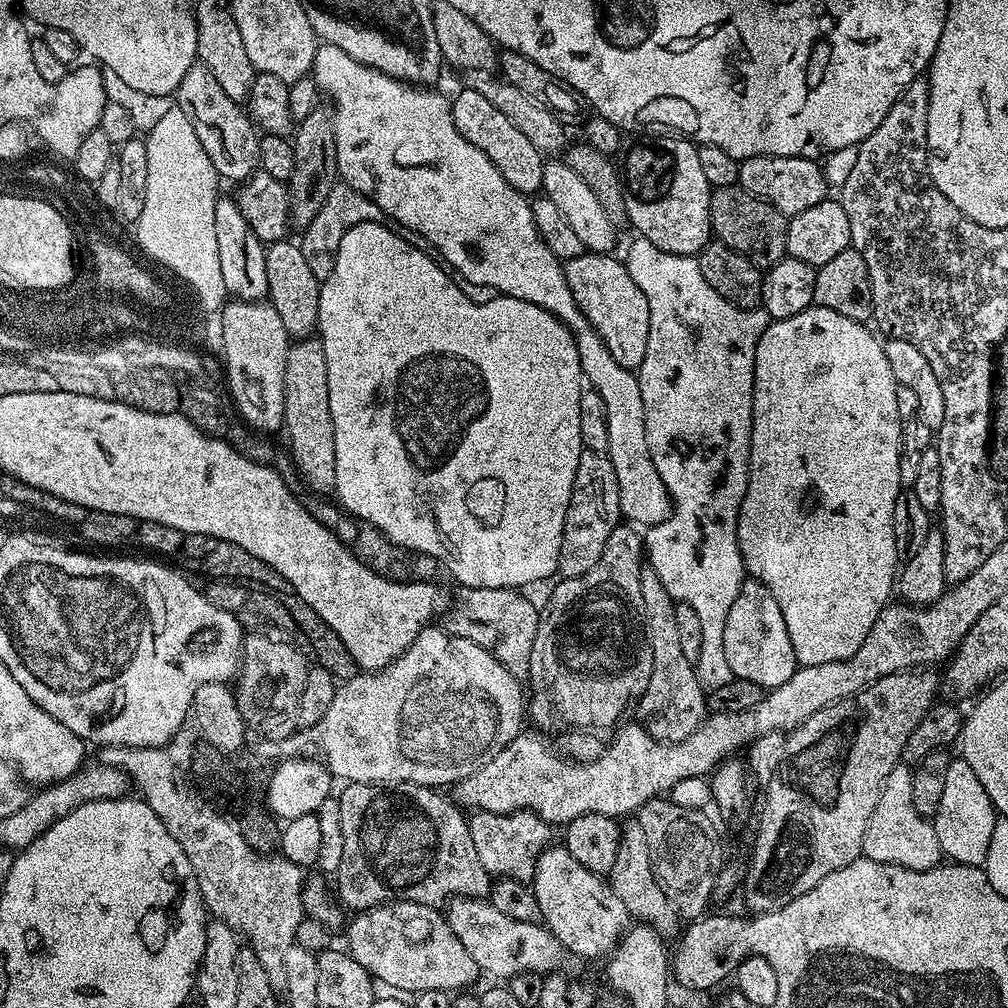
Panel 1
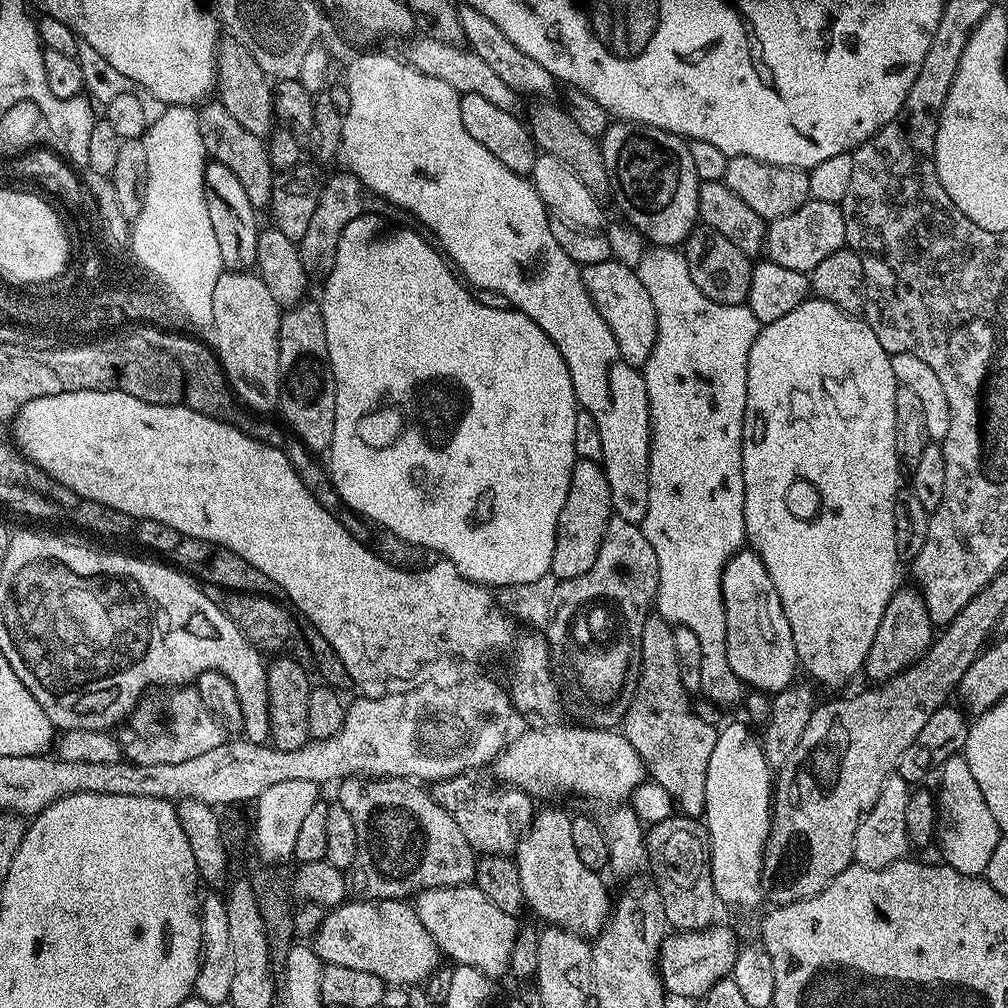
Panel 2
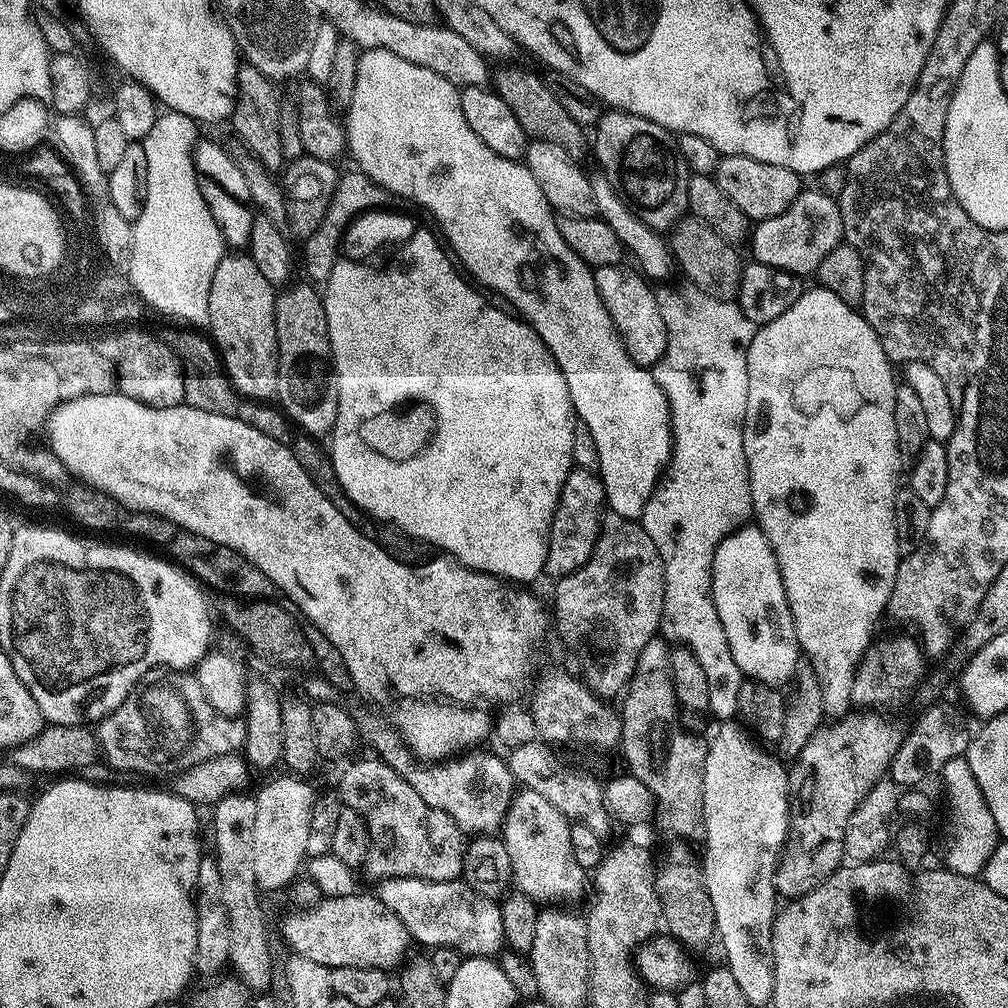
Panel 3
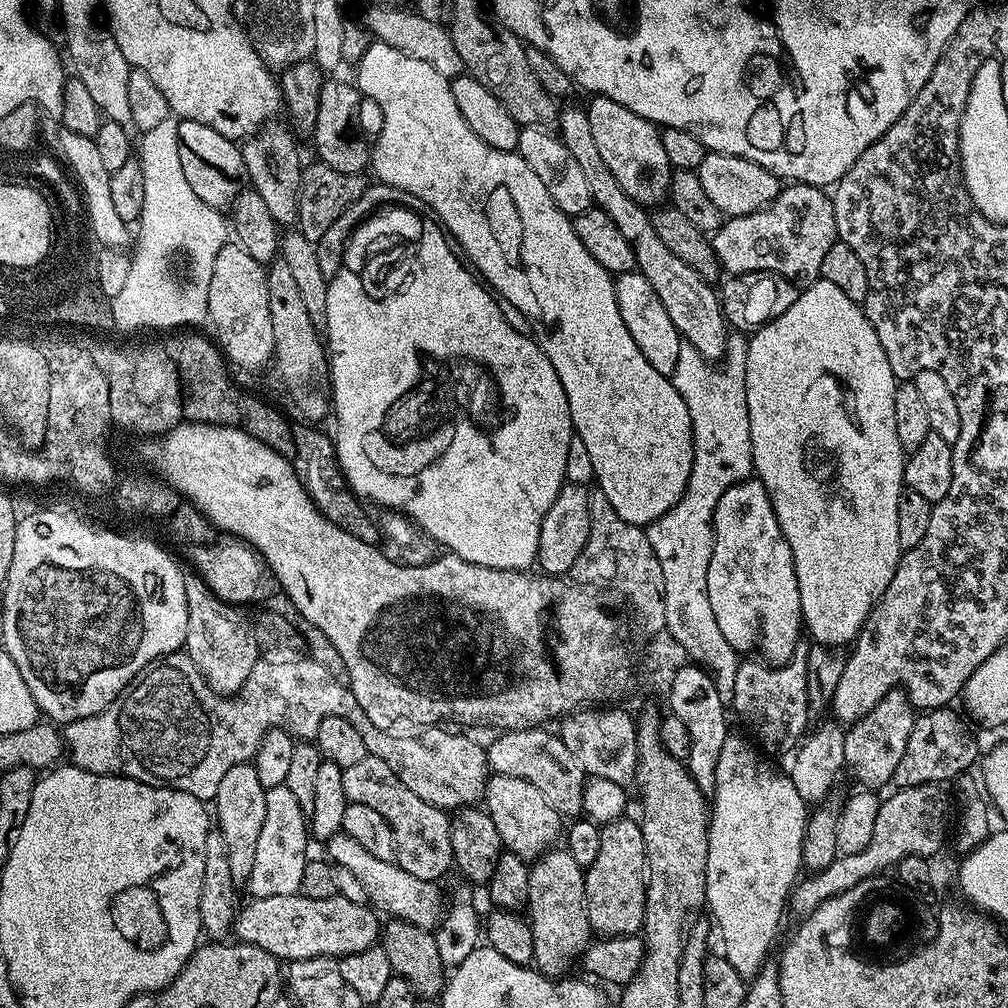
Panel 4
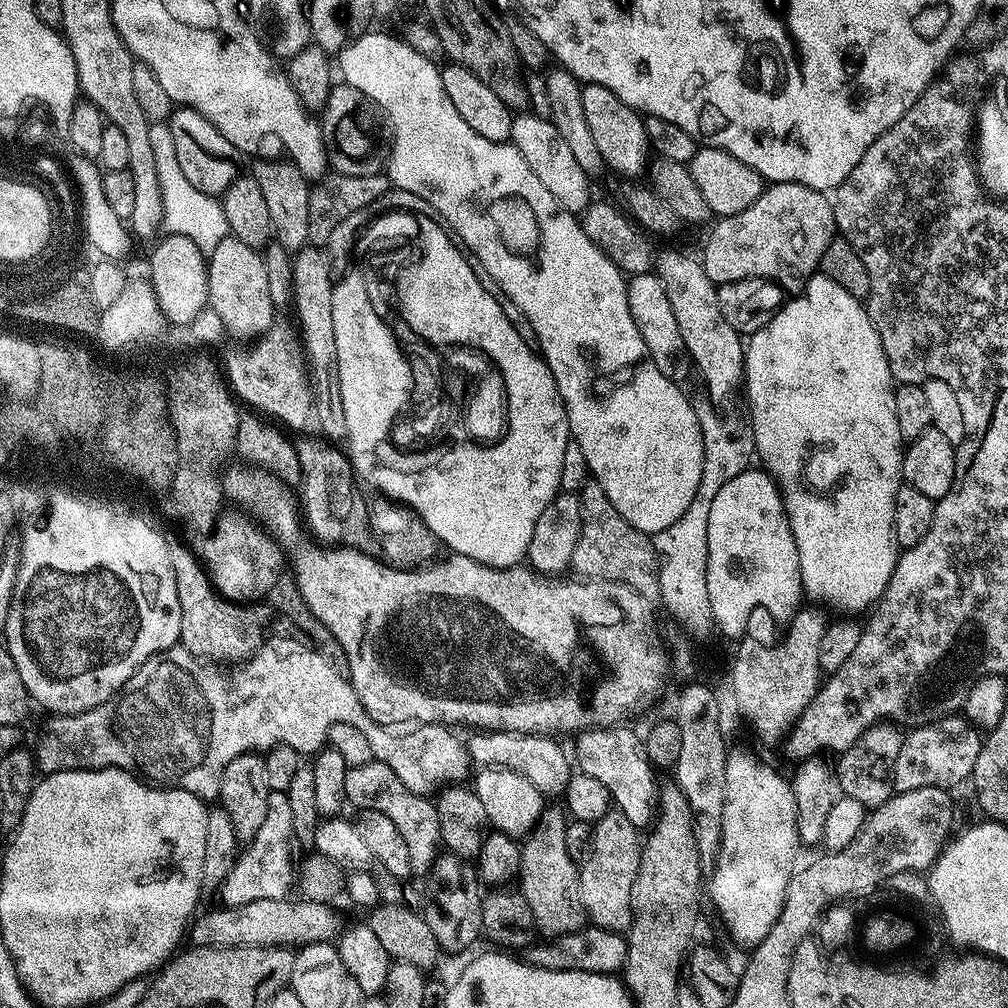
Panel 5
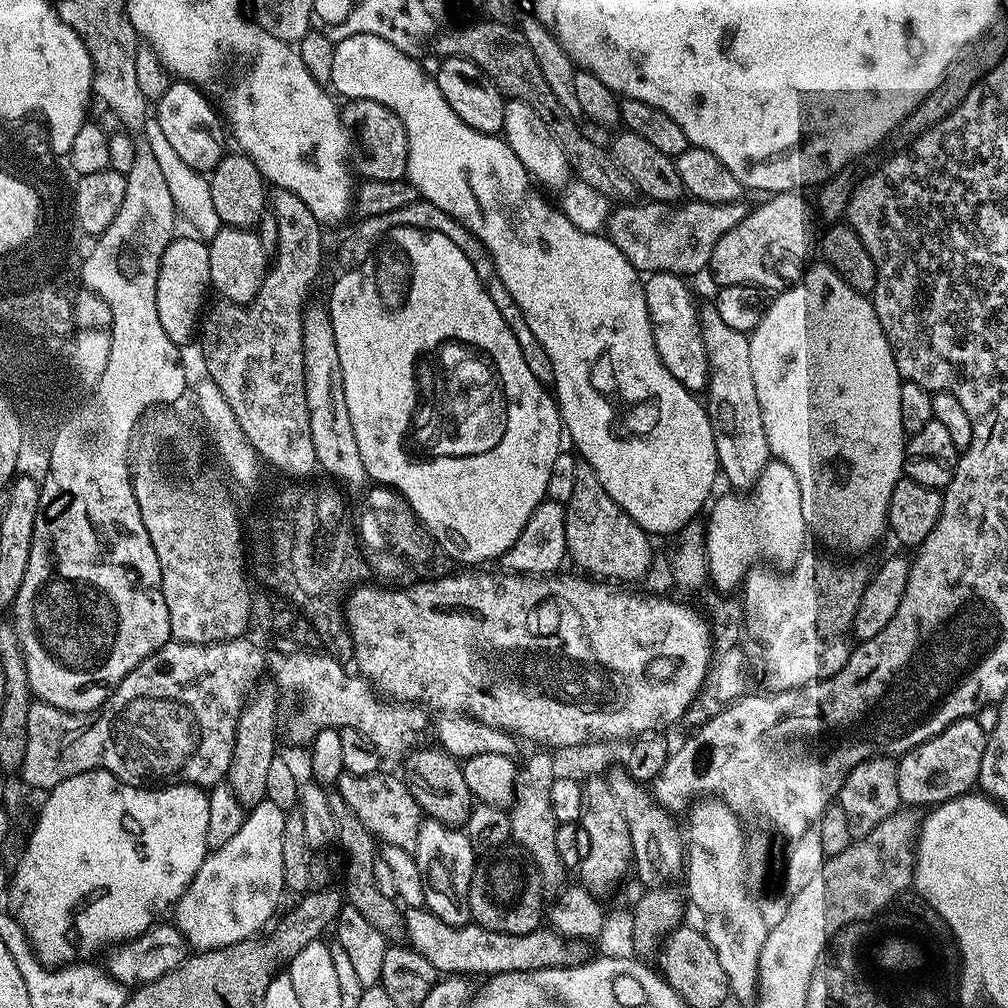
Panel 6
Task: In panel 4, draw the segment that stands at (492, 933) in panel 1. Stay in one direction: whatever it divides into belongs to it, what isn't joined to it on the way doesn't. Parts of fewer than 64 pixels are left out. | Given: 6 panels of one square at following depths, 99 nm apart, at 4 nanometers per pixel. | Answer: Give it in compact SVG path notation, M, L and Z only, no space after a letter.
M343 834L328 839L326 848L328 848L327 859L335 867L350 870L350 874L355 874L358 882L362 882L368 895L367 903L377 913L388 918L405 920L414 926L429 930L435 929L436 925L440 923L442 904L440 908L439 887L441 885L439 883L414 878L414 874L406 874L406 870L402 870L399 864L391 860L374 858L374 854L362 850L362 846L358 846L358 842L354 842L354 838Z

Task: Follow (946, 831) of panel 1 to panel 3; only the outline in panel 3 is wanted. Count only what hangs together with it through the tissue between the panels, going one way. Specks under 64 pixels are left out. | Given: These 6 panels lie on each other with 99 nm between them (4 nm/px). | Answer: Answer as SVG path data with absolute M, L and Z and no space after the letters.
M967 755L950 758L942 779L944 792L948 795L948 833L944 836L943 867L954 874L979 877L1002 842L994 814L990 814L990 806L986 806L986 798L982 798L982 790L970 770Z

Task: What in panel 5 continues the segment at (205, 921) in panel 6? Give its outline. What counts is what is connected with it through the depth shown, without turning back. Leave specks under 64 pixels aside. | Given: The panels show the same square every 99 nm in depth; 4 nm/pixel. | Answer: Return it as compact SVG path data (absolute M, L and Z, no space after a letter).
M269 792L266 822L258 826L258 834L247 841L246 847L236 857L236 864L225 877L222 885L223 903L227 907L242 906L246 902L258 902L262 898L283 900L289 895L288 887L294 884L294 860L292 864L292 827L290 826L290 802L287 792Z

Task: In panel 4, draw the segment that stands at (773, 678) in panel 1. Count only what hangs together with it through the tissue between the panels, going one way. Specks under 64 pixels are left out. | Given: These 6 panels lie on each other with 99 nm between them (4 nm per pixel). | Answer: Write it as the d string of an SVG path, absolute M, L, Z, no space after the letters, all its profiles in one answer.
M749 478L730 486L726 494L718 500L718 506L714 510L714 546L710 554L710 570L706 574L706 590L710 598L710 610L714 610L714 618L718 621L718 627L721 628L726 642L734 646L734 650L741 654L748 654L751 648L760 647L759 655L767 663L778 665L784 664L796 652L798 645L801 643L800 632L802 636L802 621L800 618L800 599L798 598L798 578L794 574L794 558L790 554L790 546L778 526L778 518L774 514L774 506L770 502L770 494L766 494L766 486L755 478Z

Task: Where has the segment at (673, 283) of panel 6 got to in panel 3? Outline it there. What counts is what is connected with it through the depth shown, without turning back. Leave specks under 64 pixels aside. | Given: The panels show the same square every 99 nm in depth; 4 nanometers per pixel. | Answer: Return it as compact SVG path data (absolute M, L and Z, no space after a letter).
M624 264L602 266L595 269L595 273L602 306L606 306L630 358L634 358L638 366L649 370L655 369L664 356L668 335L666 322L662 322L657 293L655 291L652 293L653 285L641 276L635 267Z

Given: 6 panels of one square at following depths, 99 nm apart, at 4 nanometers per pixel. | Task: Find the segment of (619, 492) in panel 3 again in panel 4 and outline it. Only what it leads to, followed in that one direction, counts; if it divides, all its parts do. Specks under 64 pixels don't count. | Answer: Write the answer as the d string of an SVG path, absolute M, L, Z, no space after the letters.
M372 42L372 45L370 45L370 46L369 46L369 48L368 48L368 49L366 49L366 50L365 50L365 52L364 52L364 53L362 53L362 54L361 54L361 56L360 56L360 65L358 65L358 66L357 66L357 68L356 68L356 77L354 77L354 80L355 80L355 83L356 83L356 84L357 84L357 85L358 85L358 87L359 87L359 89L360 89L360 91L361 91L361 93L363 93L363 95L364 95L364 96L365 96L365 97L367 97L367 99L368 99L368 96L369 96L369 98L370 98L370 99L372 99L372 100L373 100L373 102L374 102L374 103L376 103L376 104L377 104L377 106L378 106L378 107L380 107L380 116L381 116L381 118L382 118L382 119L384 119L384 121L382 121L382 122L381 122L381 124L380 124L380 137L378 137L378 138L377 138L377 140L376 140L376 144L375 144L375 140L374 140L374 147L373 147L373 148L372 148L372 149L371 149L371 152L370 152L370 168L371 168L371 171L373 171L373 170L374 170L374 171L376 171L376 176L375 176L375 179L376 179L376 180L377 180L377 181L379 181L379 183L382 183L382 184L389 184L389 185L390 185L390 186L394 186L394 187L395 187L395 188L397 188L397 189L398 189L398 190L406 190L406 194L414 194L414 198L422 198L422 202L426 202L426 206L430 206L430 210L431 210L431 211L432 211L432 216L433 216L433 217L435 217L435 219L437 219L437 220L439 220L439 221L440 221L440 223L441 223L441 224L443 224L443 226L444 226L444 229L446 229L446 230L447 230L447 232L448 232L448 234L449 234L449 236L451 236L451 237L452 237L452 239L453 239L453 240L455 240L455 242L456 242L456 244L457 244L457 245L458 245L458 246L462 246L462 250L463 250L463 251L464 251L464 253L465 253L465 254L466 254L466 258L470 258L470 262L474 262L474 266L475 266L475 267L476 267L476 271L481 271L481 272L482 272L482 273L483 273L483 277L485 277L485 278L486 278L486 282L487 282L487 283L488 283L488 287L489 287L489 289L491 289L491 291L492 291L492 292L493 292L493 293L495 293L495 295L496 295L496 296L501 296L501 297L502 297L502 298L506 298L506 302L510 302L510 306L514 306L514 307L516 307L516 308L517 308L517 309L518 309L518 310L522 310L522 314L526 314L526 322L530 322L530 326L531 326L531 327L532 327L532 336L533 336L533 337L534 337L534 339L535 339L535 341L536 341L536 343L537 343L537 344L539 344L539 345L540 345L540 348L541 348L541 349L542 349L542 350L543 350L543 351L544 351L544 353L545 353L545 354L546 354L546 358L550 358L550 366L554 366L554 374L558 374L558 382L562 382L562 390L566 390L566 398L567 398L567 399L568 399L568 405L569 405L569 406L570 406L570 418L571 418L571 419L572 419L572 431L573 431L573 433L574 433L574 435L575 435L575 436L577 436L577 437L578 437L578 438L580 438L580 439L581 439L581 440L582 440L582 443L583 443L583 445L585 445L585 446L586 446L586 449L587 449L587 453L589 453L589 454L590 454L590 459L591 459L591 461L592 461L592 463L593 463L593 474L594 474L594 476L595 476L595 479L594 479L594 484L595 484L595 487L596 487L596 488L597 488L597 489L598 489L598 490L599 490L599 491L600 491L600 492L601 492L601 493L602 493L602 494L606 494L606 499L608 499L608 500L609 500L609 501L610 501L610 506L614 506L614 510L618 510L618 515L620 515L620 516L621 516L621 517L622 517L622 518L626 518L626 522L630 522L630 523L631 523L631 524L638 524L638 525L641 525L641 526L647 526L647 525L650 525L650 524L653 524L653 523L654 523L654 522L655 522L655 521L656 521L656 520L657 520L657 519L658 519L658 518L662 518L662 514L666 514L666 513L667 513L667 512L668 512L668 511L669 511L669 510L670 510L670 509L672 509L672 508L673 508L673 506L675 506L675 505L676 505L676 503L677 503L677 502L678 502L678 498L682 498L682 497L683 497L683 496L684 496L684 491L685 491L685 490L686 490L686 486L687 486L687 485L688 485L688 483L689 483L689 482L690 482L690 470L691 470L691 469L692 469L692 463L693 463L693 462L694 462L694 442L693 442L693 441L692 441L692 423L691 423L691 422L690 422L690 410L686 410L686 402L682 402L682 394L678 394L678 390L677 390L677 389L676 389L676 388L675 388L675 386L673 386L673 384L672 384L672 381L671 381L671 379L669 379L669 377L667 377L667 376L663 376L663 375L662 375L662 374L658 374L658 370L654 370L654 366L650 366L650 362L646 362L646 358L642 358L642 350L638 350L638 345L637 345L637 344L635 344L635 343L634 343L634 338L630 338L630 330L626 330L626 322L622 322L622 313L620 313L620 312L619 312L619 311L618 311L618 298L617 298L617 297L616 297L616 295L615 295L615 294L614 294L614 286L615 286L615 285L616 285L616 282L615 282L615 279L614 279L614 276L613 276L613 273L610 273L610 272L608 272L608 271L606 271L606 270L605 270L605 268L603 268L603 267L602 267L602 266L598 266L598 261L596 261L596 259L595 259L595 258L594 258L594 257L593 257L593 256L592 256L592 255L591 255L591 254L590 254L590 253L589 253L589 251L587 251L587 250L586 250L586 246L582 246L582 241L580 241L580 240L579 240L579 238L578 238L578 234L574 234L574 226L573 226L573 225L572 225L572 222L573 222L573 217L570 217L570 216L568 216L568 215L567 215L567 214L565 214L565 212L563 212L563 211L562 211L562 210L558 210L558 206L554 206L554 198L550 198L550 193L549 193L549 192L547 192L547 190L546 190L546 186L542 186L542 182L541 182L541 180L539 180L539 178L538 178L538 174L534 174L534 170L530 170L530 166L526 166L526 162L525 162L525 161L524 161L524 160L523 160L523 159L522 159L522 158L521 158L521 156L520 156L520 153L519 153L519 152L517 152L517 151L515 151L515 152L507 152L507 151L506 151L506 150L494 150L494 146L486 146L486 142L482 142L482 138L478 138L478 134L474 134L474 130L470 130L470 126L466 126L466 118L462 118L462 114L461 114L461 113L460 113L460 112L459 112L459 110L458 110L458 106L457 106L457 104L456 104L456 103L454 103L454 94L453 94L453 93L452 93L452 85L451 85L451 83L450 83L450 80L449 80L449 77L447 77L447 76L443 76L443 75L442 75L442 74L438 74L438 70L434 70L434 66L426 66L426 62L418 62L418 58L410 58L410 54L402 54L402 50L394 50L394 46L386 46L386 45L385 45L385 44L381 44L381 43L379 43L379 42Z

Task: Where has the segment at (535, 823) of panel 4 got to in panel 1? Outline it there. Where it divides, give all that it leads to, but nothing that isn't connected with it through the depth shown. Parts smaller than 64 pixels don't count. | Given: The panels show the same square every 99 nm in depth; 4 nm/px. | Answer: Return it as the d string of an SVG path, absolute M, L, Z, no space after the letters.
M566 847L545 848L544 853L538 858L538 866L532 875L530 887L538 898L538 910L544 927L554 934L554 938L558 938L558 942L562 942L564 949L573 957L585 956L588 960L596 960L599 956L607 957L616 949L620 937L629 927L630 914L626 906L622 906L622 898L614 894L611 883L603 875L586 870L586 866L582 866L582 862L578 862L578 858L574 858L574 854L570 854Z

